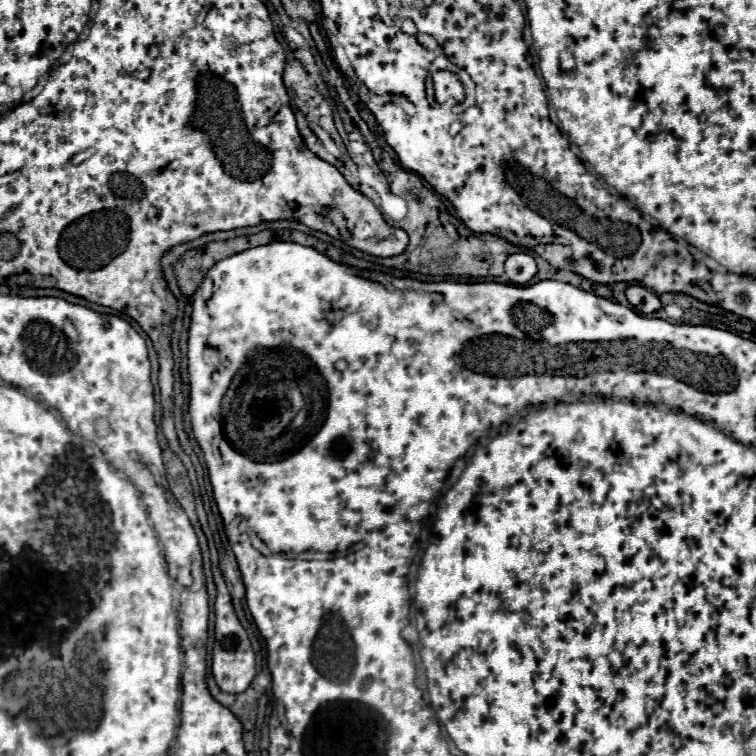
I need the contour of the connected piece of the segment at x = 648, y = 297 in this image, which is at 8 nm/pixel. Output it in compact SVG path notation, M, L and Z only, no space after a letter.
M638 284L630 286L630 288L626 290L626 296L628 296L630 304L632 304L636 310L640 310L642 314L652 314L652 312L658 312L658 310L662 308L660 298L658 298L652 290L648 290L648 288L644 288L644 286L638 286Z

